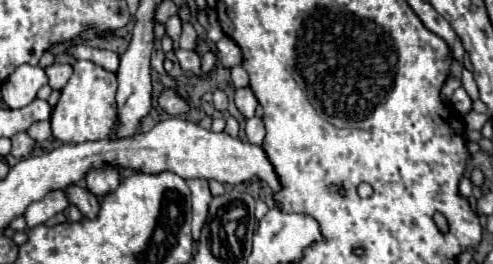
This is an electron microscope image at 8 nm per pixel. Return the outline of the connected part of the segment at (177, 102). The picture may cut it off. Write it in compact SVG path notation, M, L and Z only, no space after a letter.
M164 88L164 90L160 92L160 96L158 96L158 106L160 106L164 112L172 114L172 116L188 114L188 110L190 110L190 104L188 104L174 88Z

